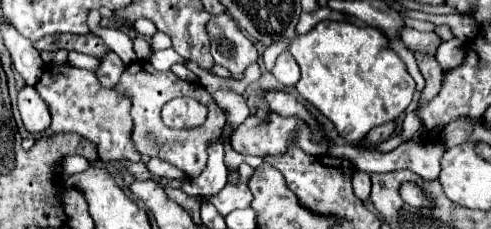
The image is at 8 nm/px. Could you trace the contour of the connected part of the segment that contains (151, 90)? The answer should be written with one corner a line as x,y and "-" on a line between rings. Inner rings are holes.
136,60
130,66
126,66
116,88
120,92
132,94
132,118
134,118
132,140
134,140
136,148
140,150
140,154
158,156
158,158
174,164
176,168
180,168
186,178
198,178
208,162
208,146
210,146
210,142
218,140
222,126
226,122
222,108
218,104
214,104
214,100
206,92
206,88
198,82
182,80
172,72
156,72
152,68
152,64
146,60
-
176,96
190,96
190,98
196,98
200,104
204,104
208,108
206,122
192,130
172,130
172,128
164,126
162,118
160,118
160,110
168,100
172,100

